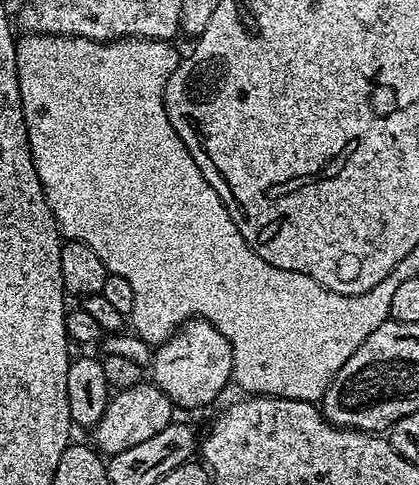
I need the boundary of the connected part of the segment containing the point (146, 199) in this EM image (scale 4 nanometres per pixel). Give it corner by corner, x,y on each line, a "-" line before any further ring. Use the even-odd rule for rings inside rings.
34,33
22,36
17,41
17,82
21,106
25,116
25,126
29,136
31,159
35,163
37,178
41,184
43,195
51,207
57,227
62,238
71,241
82,241
103,259
106,274
123,275
127,283
131,283
131,291
135,291
135,307
131,314
133,329
149,344
156,347
169,338
170,333
187,321
200,319
210,321
216,329
233,344
233,376
232,384
246,389
249,395
267,397
289,397
292,401
320,402
327,391
331,379
355,355
355,351
365,342
371,331
379,328
384,321
390,320
391,299
395,296
395,287
399,287
402,278
394,275
383,279
371,291
360,293
358,297
345,297
341,293
331,293
324,289
315,279
295,271
283,271
279,267
271,267
253,248
239,235
239,227
227,215
227,207
223,207
223,199
215,195
215,187
203,179
203,171
195,167
195,159
191,159
191,151
179,139
177,129
157,129
158,109
165,103
167,79
177,70
182,54
177,53
176,44
167,41
156,41
150,37
123,37
119,41
92,41
82,37
53,37
49,33

